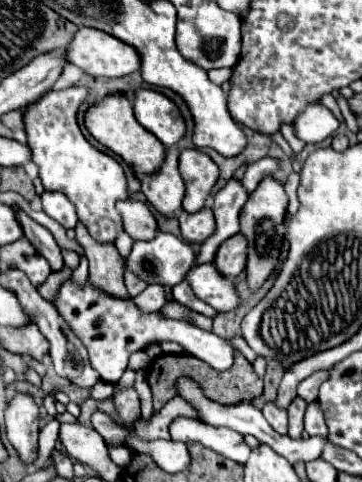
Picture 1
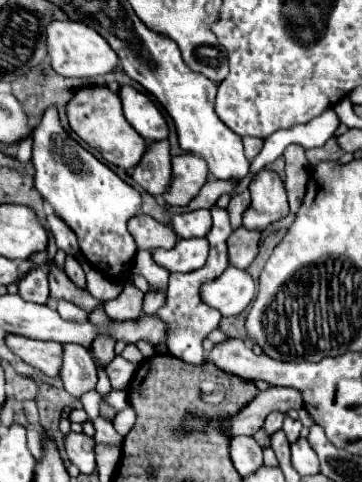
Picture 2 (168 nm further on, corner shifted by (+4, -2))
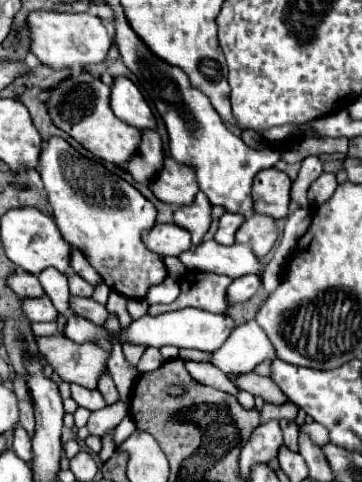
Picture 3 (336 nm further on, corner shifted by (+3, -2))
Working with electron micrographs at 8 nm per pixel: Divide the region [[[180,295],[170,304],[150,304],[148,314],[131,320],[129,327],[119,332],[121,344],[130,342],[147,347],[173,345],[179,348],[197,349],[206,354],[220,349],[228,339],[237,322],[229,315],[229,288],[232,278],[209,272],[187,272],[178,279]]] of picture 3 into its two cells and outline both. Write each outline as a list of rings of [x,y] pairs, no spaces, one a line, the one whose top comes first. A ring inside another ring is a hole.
[[[187,272],[178,280],[181,288],[178,298],[170,304],[150,304],[147,312],[151,317],[187,308],[227,312],[232,278],[209,272]]]
[[[187,308],[156,317],[151,317],[150,314],[143,315],[139,319],[131,320],[129,327],[122,329],[118,336],[121,344],[130,342],[145,345],[146,348],[173,345],[176,350],[179,348],[197,349],[211,354],[222,347],[235,328],[237,328],[237,322],[234,322],[234,318],[229,315],[229,312],[210,313],[210,311],[198,308]]]

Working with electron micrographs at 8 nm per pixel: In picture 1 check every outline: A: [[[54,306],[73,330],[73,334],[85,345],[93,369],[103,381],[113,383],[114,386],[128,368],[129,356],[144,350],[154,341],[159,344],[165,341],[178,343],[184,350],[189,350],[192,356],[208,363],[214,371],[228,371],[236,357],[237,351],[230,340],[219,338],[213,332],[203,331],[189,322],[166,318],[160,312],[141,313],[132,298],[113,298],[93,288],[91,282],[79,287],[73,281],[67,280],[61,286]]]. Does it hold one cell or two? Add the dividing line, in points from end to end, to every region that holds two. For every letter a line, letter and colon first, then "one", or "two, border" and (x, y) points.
A: one

